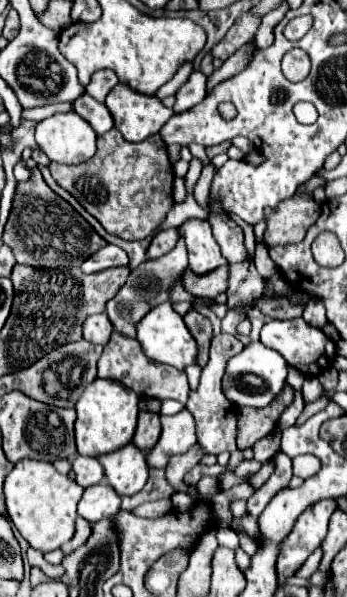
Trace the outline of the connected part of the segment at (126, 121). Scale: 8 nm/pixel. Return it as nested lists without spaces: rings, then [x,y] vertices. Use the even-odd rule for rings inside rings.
[[[118,83],[106,97],[106,107],[112,113],[114,127],[130,143],[144,141],[174,115],[158,97],[148,97]]]

